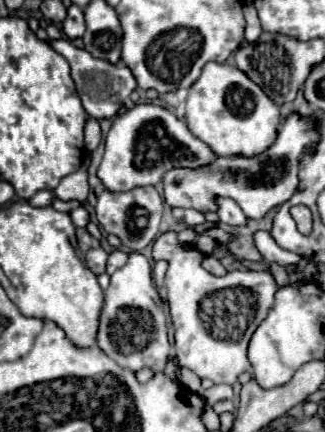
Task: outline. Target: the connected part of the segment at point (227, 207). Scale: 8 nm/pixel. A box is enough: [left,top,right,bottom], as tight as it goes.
[217,199,247,225]

